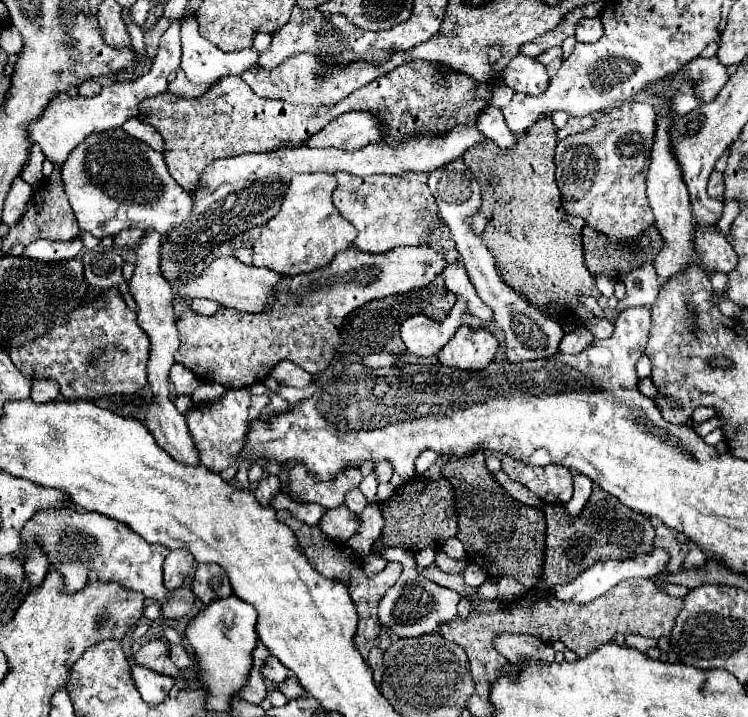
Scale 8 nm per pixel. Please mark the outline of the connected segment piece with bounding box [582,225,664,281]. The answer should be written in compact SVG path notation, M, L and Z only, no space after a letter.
M650 225L644 233L642 233L642 237L638 239L638 241L634 241L632 245L610 245L610 243L606 243L606 237L602 235L602 233L598 233L598 231L594 231L594 229L590 229L590 227L584 227L582 229L582 237L584 237L584 257L586 257L586 267L588 267L588 271L596 277L596 275L610 275L612 279L616 279L616 281L624 281L624 277L632 271L632 269L636 269L636 267L640 267L640 265L644 265L644 263L652 263L652 261L656 261L656 257L658 257L658 253L662 251L662 245L664 245L664 241L662 241L662 235L658 233L658 229L654 227L654 225Z

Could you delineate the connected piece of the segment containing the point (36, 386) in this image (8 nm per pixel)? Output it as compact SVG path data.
M52 379L32 381L32 399L34 401L54 401L60 395L60 388Z

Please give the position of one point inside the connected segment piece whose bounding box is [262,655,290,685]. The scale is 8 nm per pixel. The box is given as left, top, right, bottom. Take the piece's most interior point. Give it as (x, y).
(275, 672)

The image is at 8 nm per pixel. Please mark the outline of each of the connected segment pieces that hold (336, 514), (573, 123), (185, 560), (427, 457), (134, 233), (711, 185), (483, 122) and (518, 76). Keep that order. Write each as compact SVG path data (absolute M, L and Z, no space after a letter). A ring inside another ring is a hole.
M344 505L338 509L328 509L320 519L322 531L328 537L334 537L336 541L342 541L342 543L346 543L352 535L356 535L360 525L362 525L362 519Z
M570 117L568 119L568 125L564 127L564 129L560 129L558 131L558 139L564 139L564 137L568 137L568 135L572 135L572 133L582 133L582 131L588 131L588 129L592 129L594 127L594 117Z
M186 549L170 551L170 555L164 561L164 585L170 591L182 587L184 579L194 569L194 563L196 561L194 561L194 557L190 557L190 551L186 551Z
M424 451L424 453L418 457L418 461L416 461L416 471L418 471L418 473L424 473L426 469L430 469L430 467L436 463L436 459L438 459L438 455L436 455L434 451Z
M124 229L118 235L114 235L114 247L116 249L134 249L144 235L142 229Z
M712 171L710 181L708 181L708 193L710 193L710 197L714 197L714 199L722 199L722 193L724 193L724 179L722 179L722 173Z
M486 107L480 113L480 117L476 121L476 129L480 133L484 133L484 137L500 143L502 147L512 147L516 141L516 135L508 129L508 125L502 117L502 111L496 107Z
M518 55L508 63L502 79L514 93L524 93L524 95L536 97L546 91L550 75L538 59Z

